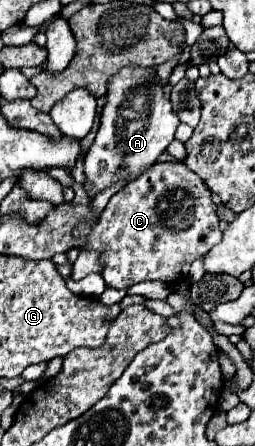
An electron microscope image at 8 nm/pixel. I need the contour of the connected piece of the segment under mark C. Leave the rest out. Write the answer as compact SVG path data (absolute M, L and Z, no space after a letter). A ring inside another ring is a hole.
M156 162L140 178L132 180L124 190L110 198L108 206L102 210L98 226L90 232L90 244L86 244L86 250L102 252L102 276L110 288L120 290L144 280L162 280L168 284L186 280L190 264L220 240L222 232L218 228L216 204L202 178L180 162Z

